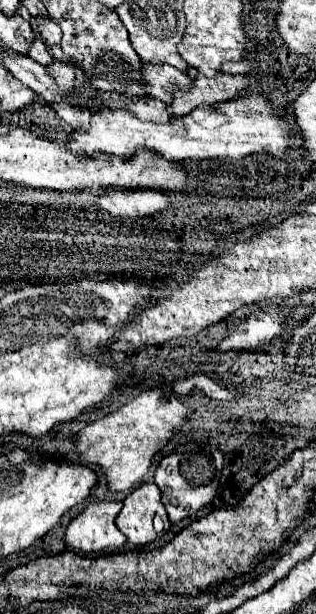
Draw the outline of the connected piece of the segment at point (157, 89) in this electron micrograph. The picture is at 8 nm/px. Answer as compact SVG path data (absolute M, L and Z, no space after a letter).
M144 63L142 79L146 83L146 93L154 99L170 103L170 97L178 93L178 89L190 89L194 79L188 73L182 73L170 65L152 65Z

